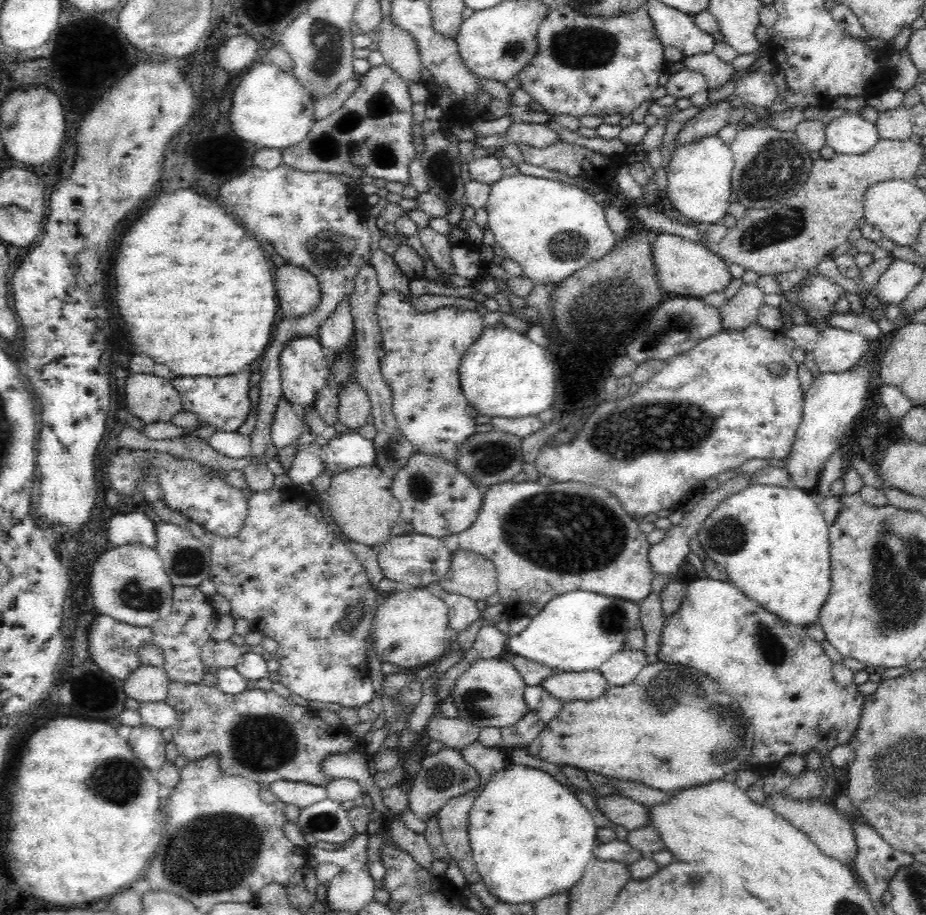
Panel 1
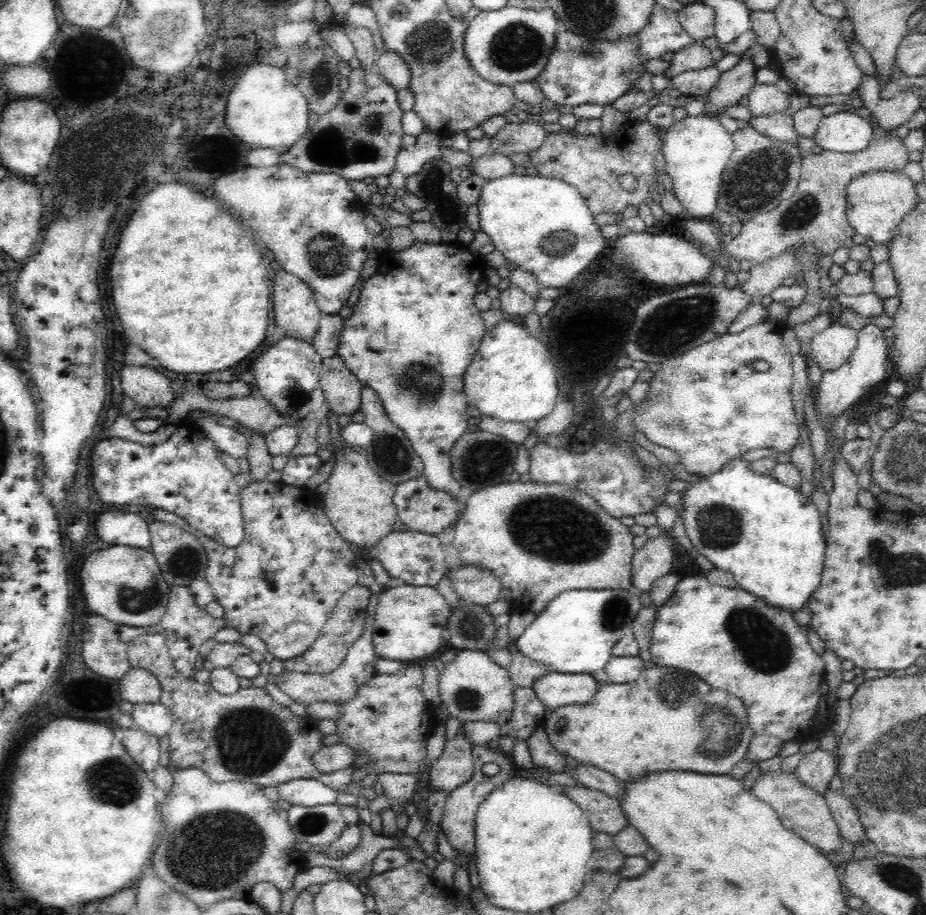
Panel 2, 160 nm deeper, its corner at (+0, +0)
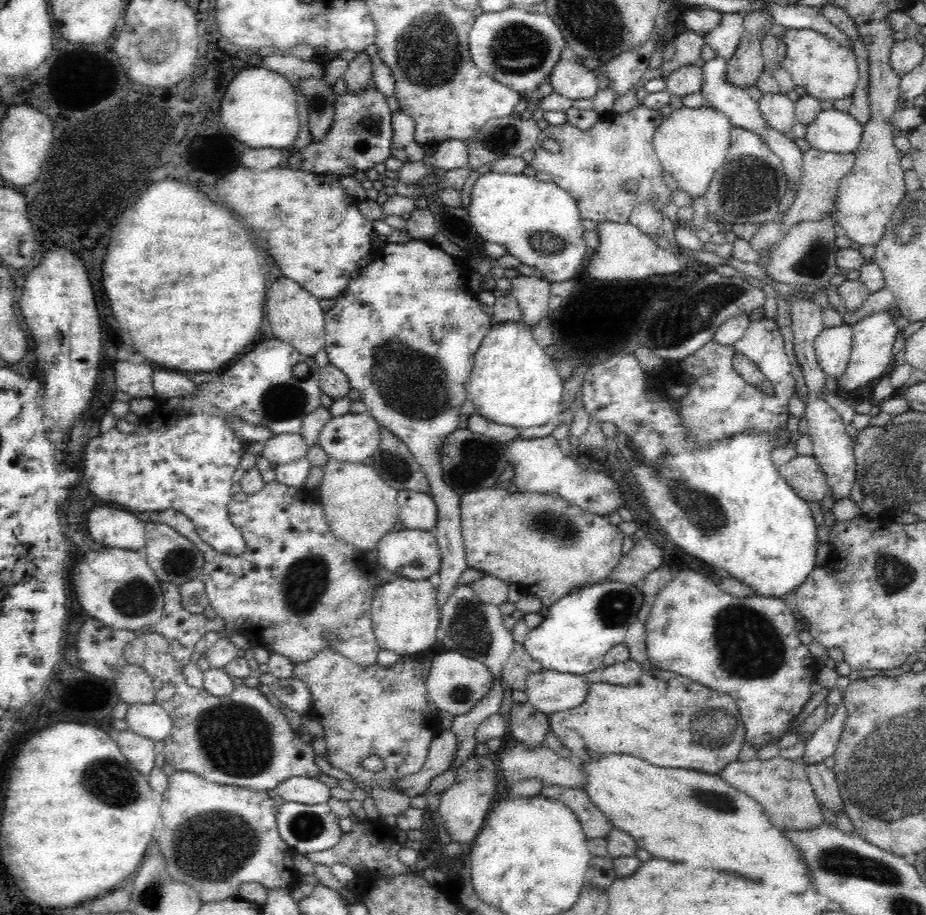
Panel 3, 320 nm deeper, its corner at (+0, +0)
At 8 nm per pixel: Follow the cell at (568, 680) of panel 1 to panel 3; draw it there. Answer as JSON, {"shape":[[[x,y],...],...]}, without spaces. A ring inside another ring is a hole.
{"shape":[[[543,669],[529,674],[526,682],[528,701],[547,715],[580,706],[588,694],[585,675]]]}

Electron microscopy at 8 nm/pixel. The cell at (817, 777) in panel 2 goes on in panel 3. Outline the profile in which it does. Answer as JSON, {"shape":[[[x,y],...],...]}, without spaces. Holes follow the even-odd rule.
{"shape":[[[843,700],[833,708],[822,726],[807,739],[803,760],[805,762],[823,762],[832,758],[840,740],[847,719],[847,708]]]}

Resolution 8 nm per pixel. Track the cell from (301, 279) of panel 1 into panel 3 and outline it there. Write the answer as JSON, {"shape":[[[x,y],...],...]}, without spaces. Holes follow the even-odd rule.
{"shape":[[[282,276],[270,286],[266,298],[266,312],[274,339],[287,342],[308,358],[315,357],[325,347],[325,311],[318,299],[293,280]]]}

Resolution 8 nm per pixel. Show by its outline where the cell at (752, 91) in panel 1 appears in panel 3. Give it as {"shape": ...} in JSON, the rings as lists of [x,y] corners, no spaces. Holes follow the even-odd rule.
{"shape":[[[784,93],[764,94],[758,102],[766,123],[789,139],[794,138],[792,126],[797,122],[794,102]]]}

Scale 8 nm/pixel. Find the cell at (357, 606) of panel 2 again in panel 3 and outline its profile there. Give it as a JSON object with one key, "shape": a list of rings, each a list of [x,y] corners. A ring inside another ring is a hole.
{"shape":[[[330,647],[324,649],[322,653],[317,654],[313,659],[308,659],[306,662],[295,663],[295,676],[298,677],[300,681],[304,681],[304,683],[306,683],[306,688],[308,691],[310,691],[310,707],[308,712],[318,716],[318,721],[324,731],[323,739],[325,740],[326,745],[326,760],[330,763],[330,765],[332,765],[332,767],[338,769],[339,771],[344,771],[347,775],[350,775],[352,778],[350,781],[356,785],[356,788],[394,789],[396,786],[398,786],[398,782],[400,782],[402,778],[408,778],[408,776],[412,776],[412,774],[416,774],[416,772],[424,768],[429,746],[431,745],[433,739],[433,734],[439,730],[439,720],[437,718],[437,713],[434,710],[431,710],[430,706],[428,706],[429,698],[427,696],[427,690],[422,672],[423,666],[420,664],[420,662],[406,660],[406,657],[402,656],[392,666],[382,667],[375,664],[373,666],[366,666],[366,668],[362,668],[361,666],[356,665],[355,662],[348,659],[348,657],[344,657],[344,655],[336,653],[336,651],[332,651]],[[372,755],[377,756],[380,760],[382,760],[384,768],[381,771],[368,771],[362,765],[361,762],[366,757]]]}

